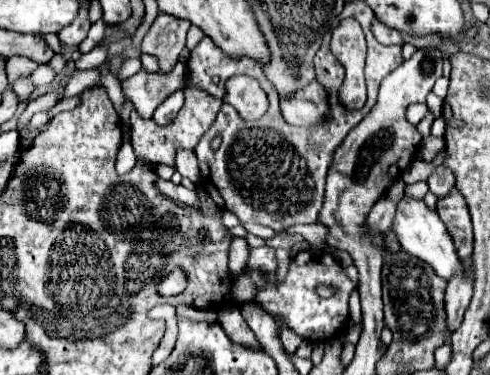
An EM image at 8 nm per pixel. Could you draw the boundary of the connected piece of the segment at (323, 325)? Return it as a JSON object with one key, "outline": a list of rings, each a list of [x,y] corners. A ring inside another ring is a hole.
{"outline":[[[257,247],[251,249],[247,269],[259,269],[269,277],[269,285],[265,291],[261,291],[255,301],[271,315],[279,315],[287,327],[291,327],[299,337],[321,337],[329,339],[337,331],[345,327],[345,321],[349,319],[349,295],[353,291],[353,281],[345,275],[343,267],[335,257],[329,253],[321,251],[301,251],[287,273],[287,279],[283,283],[275,283],[275,269],[277,269],[277,259],[275,259],[275,249],[271,247]],[[317,285],[331,285],[335,293],[329,299],[319,297]]]}

